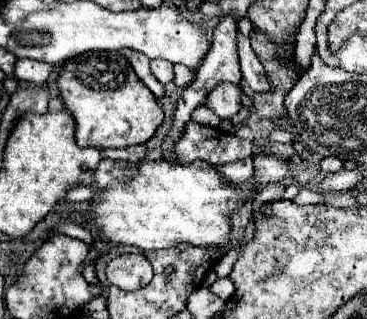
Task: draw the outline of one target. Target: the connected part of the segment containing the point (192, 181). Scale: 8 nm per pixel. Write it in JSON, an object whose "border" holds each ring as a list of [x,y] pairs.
{"border":[[[273,152],[253,156],[253,180],[243,184],[221,178],[215,166],[203,160],[181,166],[165,160],[134,164],[103,158],[91,182],[99,192],[85,220],[93,220],[111,244],[131,244],[141,250],[173,248],[181,242],[221,248],[229,244],[233,212],[251,200],[251,192],[257,194],[265,184],[283,184],[285,178],[289,178],[289,162]]]}

